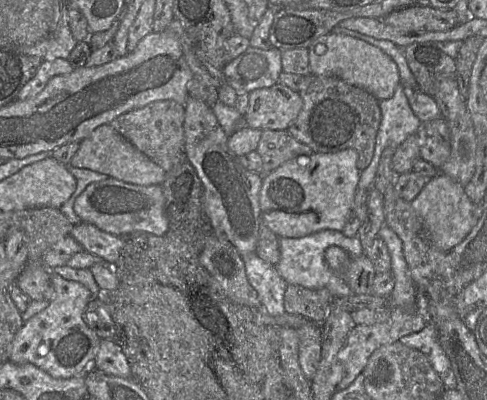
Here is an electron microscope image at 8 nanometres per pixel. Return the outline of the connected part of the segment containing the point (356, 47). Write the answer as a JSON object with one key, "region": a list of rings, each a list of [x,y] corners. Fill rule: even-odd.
{"region":[[[329,33],[319,37],[308,48],[310,74],[335,76],[359,87],[378,100],[393,96],[400,83],[397,64],[381,49],[346,34]]]}

